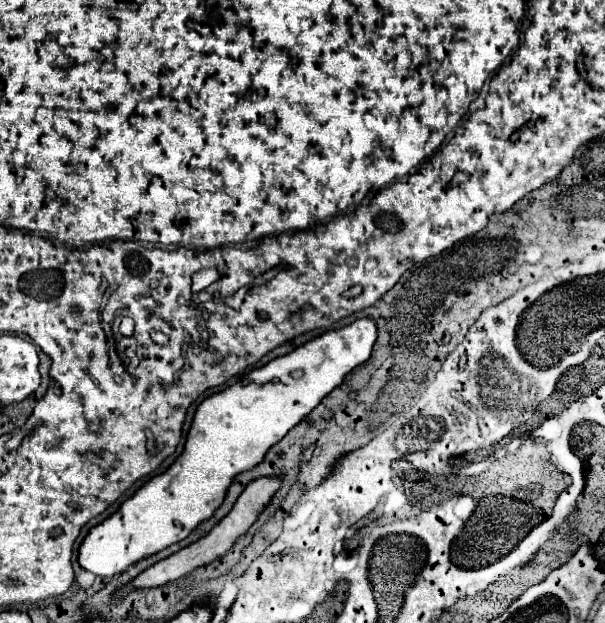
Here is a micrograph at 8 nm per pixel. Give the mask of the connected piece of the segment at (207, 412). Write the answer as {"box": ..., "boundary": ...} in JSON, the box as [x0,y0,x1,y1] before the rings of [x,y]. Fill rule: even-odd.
{"box":[78,318,376,578],"boundary":[[[360,318],[354,320],[352,324],[338,328],[338,330],[328,330],[320,334],[318,338],[298,346],[286,356],[274,358],[262,368],[254,368],[248,374],[244,374],[236,384],[228,386],[226,390],[208,396],[194,414],[192,428],[188,430],[186,436],[186,446],[184,452],[176,458],[176,462],[162,474],[150,478],[144,482],[134,496],[122,502],[122,506],[108,516],[102,524],[96,524],[88,536],[82,540],[78,548],[78,564],[94,572],[96,576],[110,578],[114,574],[124,572],[130,564],[138,562],[144,556],[156,554],[180,540],[184,540],[200,522],[208,520],[216,508],[222,504],[226,490],[232,482],[232,478],[244,470],[254,468],[256,464],[262,462],[264,454],[280,442],[290,428],[294,428],[298,422],[306,418],[310,410],[314,410],[324,396],[328,396],[336,386],[342,384],[344,376],[352,372],[356,366],[366,362],[372,354],[372,346],[376,342],[376,322],[372,318]]]}

